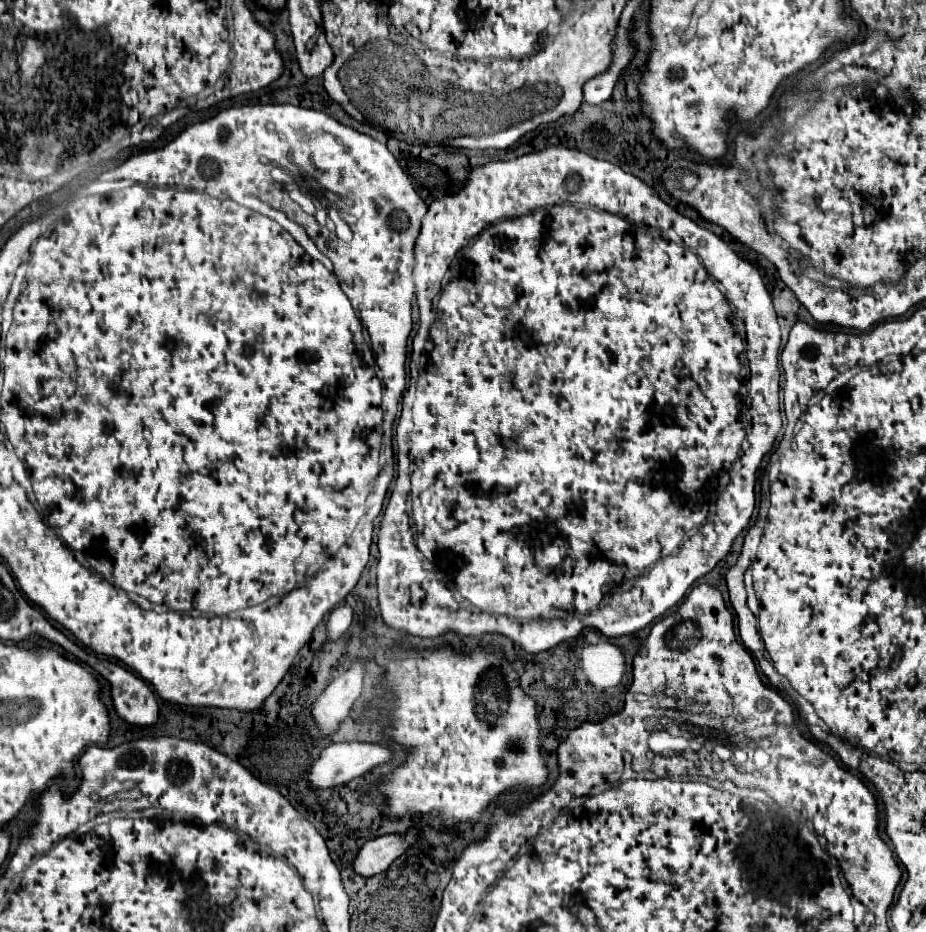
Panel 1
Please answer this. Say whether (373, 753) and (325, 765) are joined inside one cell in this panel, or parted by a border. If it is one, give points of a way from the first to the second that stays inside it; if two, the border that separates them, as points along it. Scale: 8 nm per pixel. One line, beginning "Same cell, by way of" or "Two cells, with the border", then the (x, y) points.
Same cell, by way of (349, 761)

